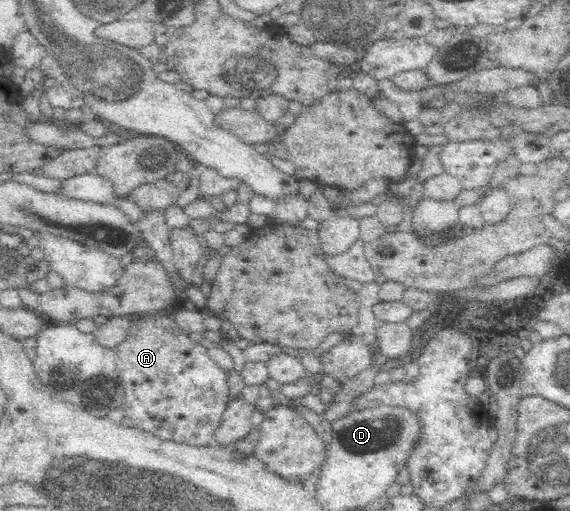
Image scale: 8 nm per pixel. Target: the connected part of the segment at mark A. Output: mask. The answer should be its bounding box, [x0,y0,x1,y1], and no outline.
[114,313,232,446]

